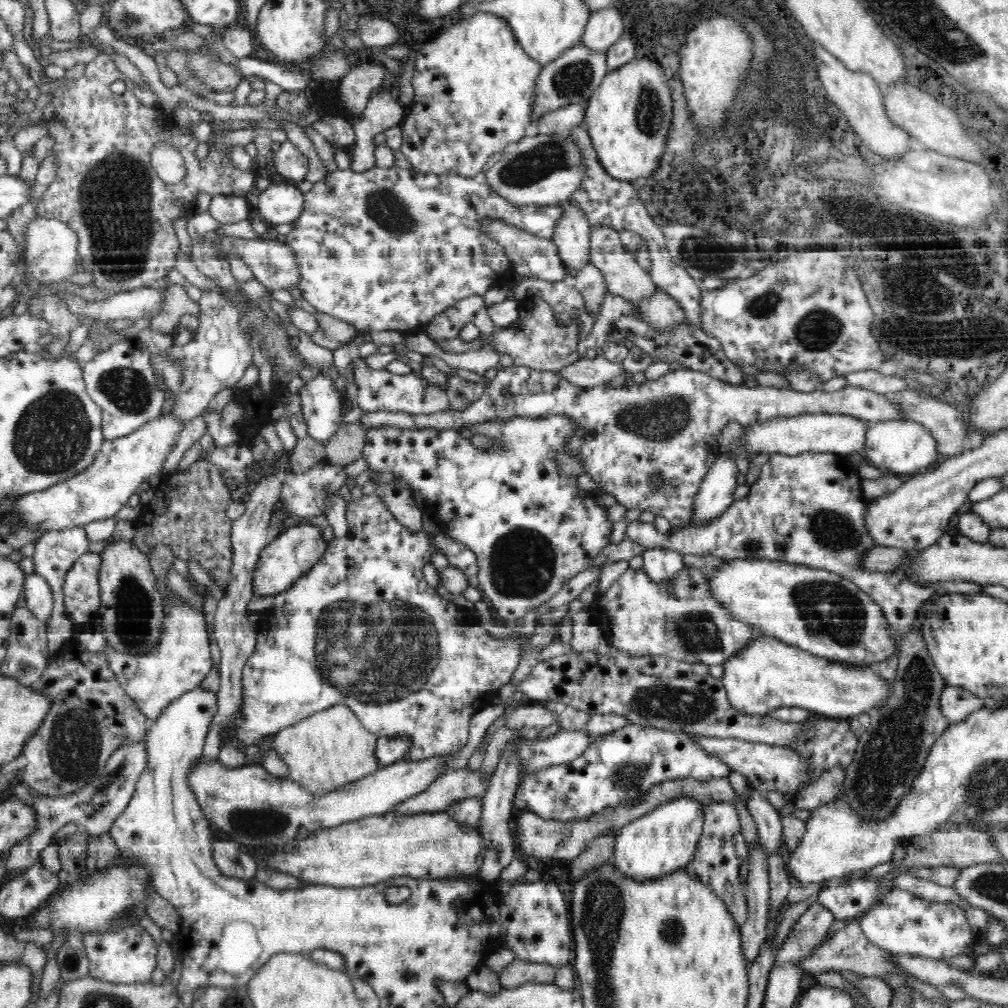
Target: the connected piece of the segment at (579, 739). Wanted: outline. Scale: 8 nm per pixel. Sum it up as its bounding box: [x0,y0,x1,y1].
[516,729,591,772]

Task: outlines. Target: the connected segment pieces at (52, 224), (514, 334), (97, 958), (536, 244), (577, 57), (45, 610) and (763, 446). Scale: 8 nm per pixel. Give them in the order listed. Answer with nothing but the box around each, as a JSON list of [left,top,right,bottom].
[[24,216,80,285],[437,296,581,372],[84,924,158,984],[483,219,573,282],[534,42,609,121],[23,572,54,621],[744,413,868,456]]

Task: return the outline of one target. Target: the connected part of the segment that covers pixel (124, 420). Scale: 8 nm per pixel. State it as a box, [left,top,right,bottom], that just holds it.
[83,338,169,440]

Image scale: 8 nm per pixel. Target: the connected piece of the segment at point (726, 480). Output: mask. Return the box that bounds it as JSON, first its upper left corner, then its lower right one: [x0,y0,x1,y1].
[688,456,735,526]

